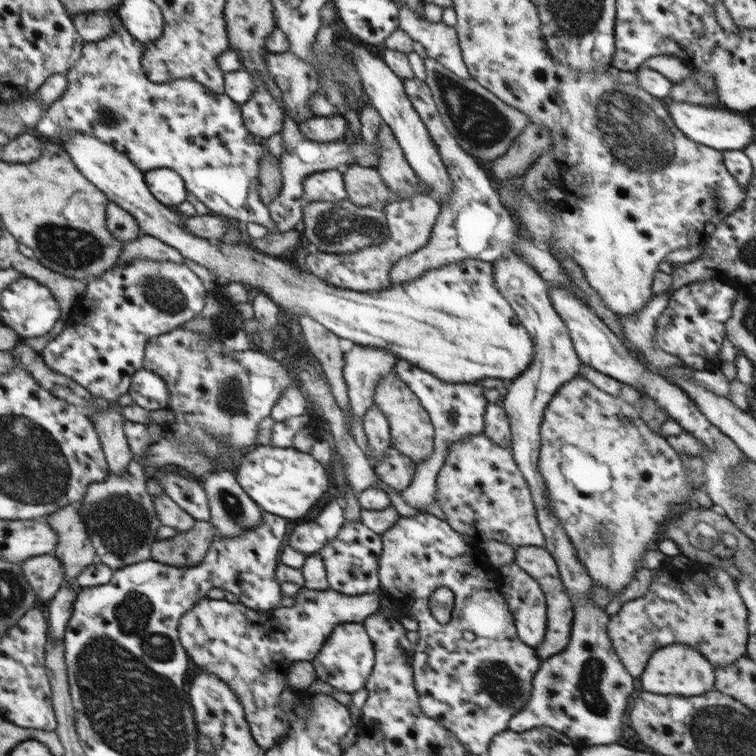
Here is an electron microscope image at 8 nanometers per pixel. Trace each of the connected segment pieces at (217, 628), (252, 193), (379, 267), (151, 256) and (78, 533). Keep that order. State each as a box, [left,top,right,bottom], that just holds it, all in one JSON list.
[[179,586,381,751],[36,10,278,234],[305,194,440,292],[115,234,184,266],[42,504,98,592]]

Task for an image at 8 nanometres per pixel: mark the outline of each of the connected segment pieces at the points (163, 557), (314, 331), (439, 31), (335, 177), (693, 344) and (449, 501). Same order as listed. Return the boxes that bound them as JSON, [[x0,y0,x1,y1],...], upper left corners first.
[[152,520,216,568],[299,316,350,412],[399,6,471,79],[302,168,348,203],[656,279,738,371],[436,432,546,547]]

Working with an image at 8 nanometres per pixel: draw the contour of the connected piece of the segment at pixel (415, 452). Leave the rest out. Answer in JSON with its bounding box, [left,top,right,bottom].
[373,370,435,462]

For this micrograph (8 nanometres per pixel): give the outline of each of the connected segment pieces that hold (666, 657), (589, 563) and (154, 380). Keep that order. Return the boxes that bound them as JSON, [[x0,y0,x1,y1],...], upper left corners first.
[[638,644,715,696],[538,374,688,596],[128,368,168,412]]

